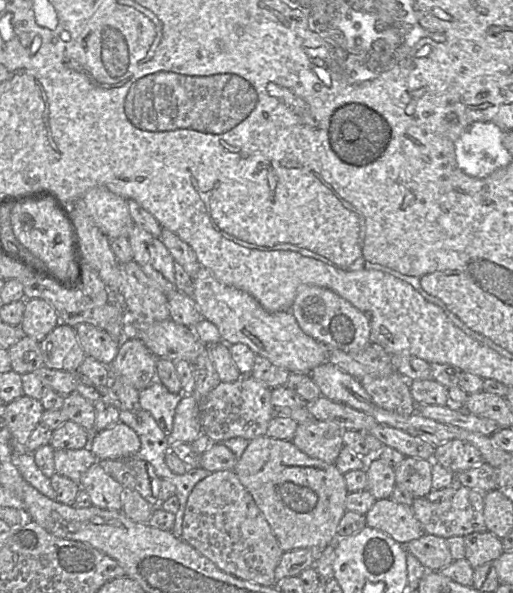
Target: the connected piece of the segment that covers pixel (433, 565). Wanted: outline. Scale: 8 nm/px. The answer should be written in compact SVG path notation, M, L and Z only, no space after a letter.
M424 534L409 542L405 548L427 571L440 571L454 561L446 539L434 535Z

